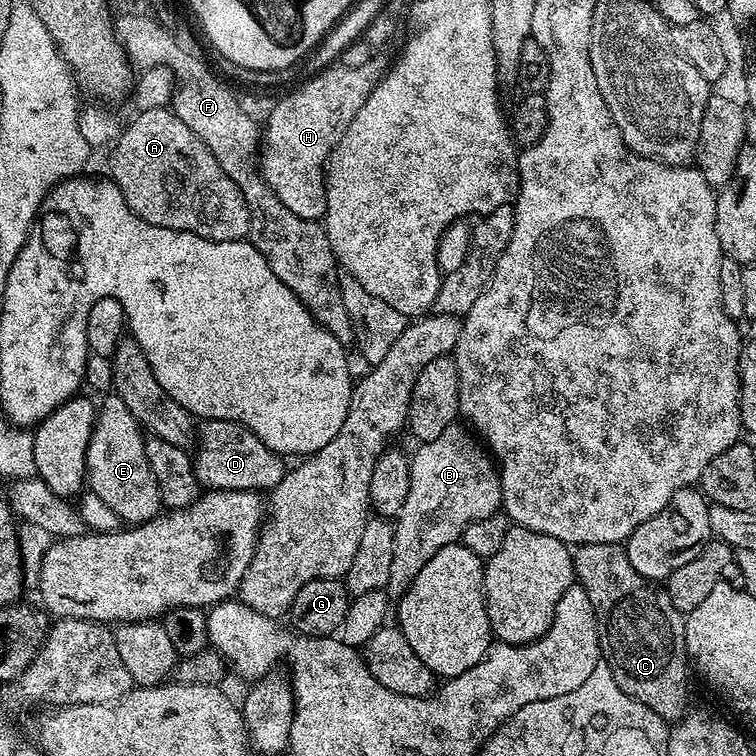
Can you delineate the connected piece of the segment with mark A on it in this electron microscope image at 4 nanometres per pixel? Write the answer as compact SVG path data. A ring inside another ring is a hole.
M171 107L154 108L136 112L137 116L119 133L112 152L112 173L110 179L118 186L126 206L138 218L159 228L169 228L175 232L191 232L204 240L230 242L244 240L249 235L251 214L243 200L242 190L222 170L218 158L204 144L202 138L194 134Z

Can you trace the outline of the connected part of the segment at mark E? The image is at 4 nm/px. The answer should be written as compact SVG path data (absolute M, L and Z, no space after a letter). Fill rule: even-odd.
M109 394L104 405L99 405L98 419L85 454L86 484L90 491L110 506L117 518L129 520L127 523L132 526L153 519L162 508L160 491L144 449L145 443L145 433L134 414L130 414L126 402L122 402L118 395Z

